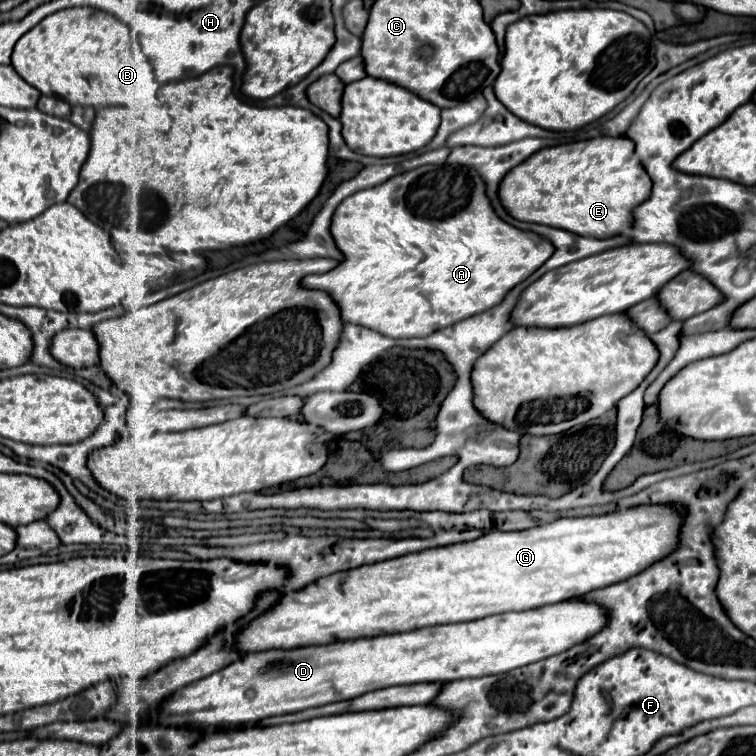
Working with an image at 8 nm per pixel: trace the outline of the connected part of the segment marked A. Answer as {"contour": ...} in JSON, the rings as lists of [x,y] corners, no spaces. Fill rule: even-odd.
{"contour":[[[459,164],[419,166],[375,188],[347,196],[331,218],[331,234],[343,260],[331,272],[305,276],[301,286],[327,292],[339,304],[343,322],[359,324],[391,338],[429,336],[447,324],[493,308],[553,252],[547,238],[503,222],[489,206],[481,176],[473,168]]]}

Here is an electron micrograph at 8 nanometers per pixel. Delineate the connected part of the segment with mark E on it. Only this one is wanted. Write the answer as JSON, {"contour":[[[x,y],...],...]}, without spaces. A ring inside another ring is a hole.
{"contour":[[[599,136],[581,142],[569,142],[559,146],[543,148],[523,160],[519,166],[511,168],[511,174],[501,180],[499,198],[503,208],[521,222],[547,224],[553,228],[563,228],[591,238],[611,238],[623,234],[631,224],[631,212],[639,202],[647,200],[651,194],[651,180],[637,160],[635,146],[627,136],[609,138]]]}

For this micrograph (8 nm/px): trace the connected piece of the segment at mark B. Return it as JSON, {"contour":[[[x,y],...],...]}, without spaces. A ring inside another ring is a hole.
{"contour":[[[67,8],[45,16],[17,40],[11,66],[41,94],[55,94],[71,106],[145,106],[161,88],[141,48],[131,46],[127,24],[93,8]]]}

